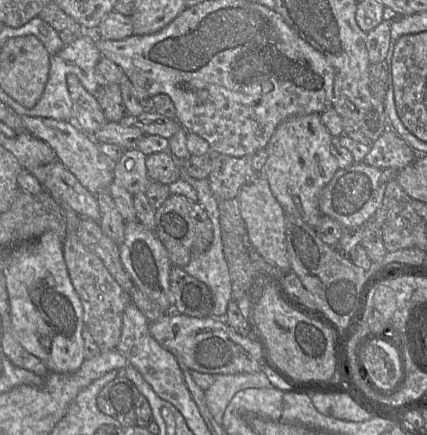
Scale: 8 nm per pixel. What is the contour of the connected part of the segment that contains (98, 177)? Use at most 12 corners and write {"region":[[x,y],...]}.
{"region":[[22,115],[24,127],[92,194],[114,166],[73,121]]}

